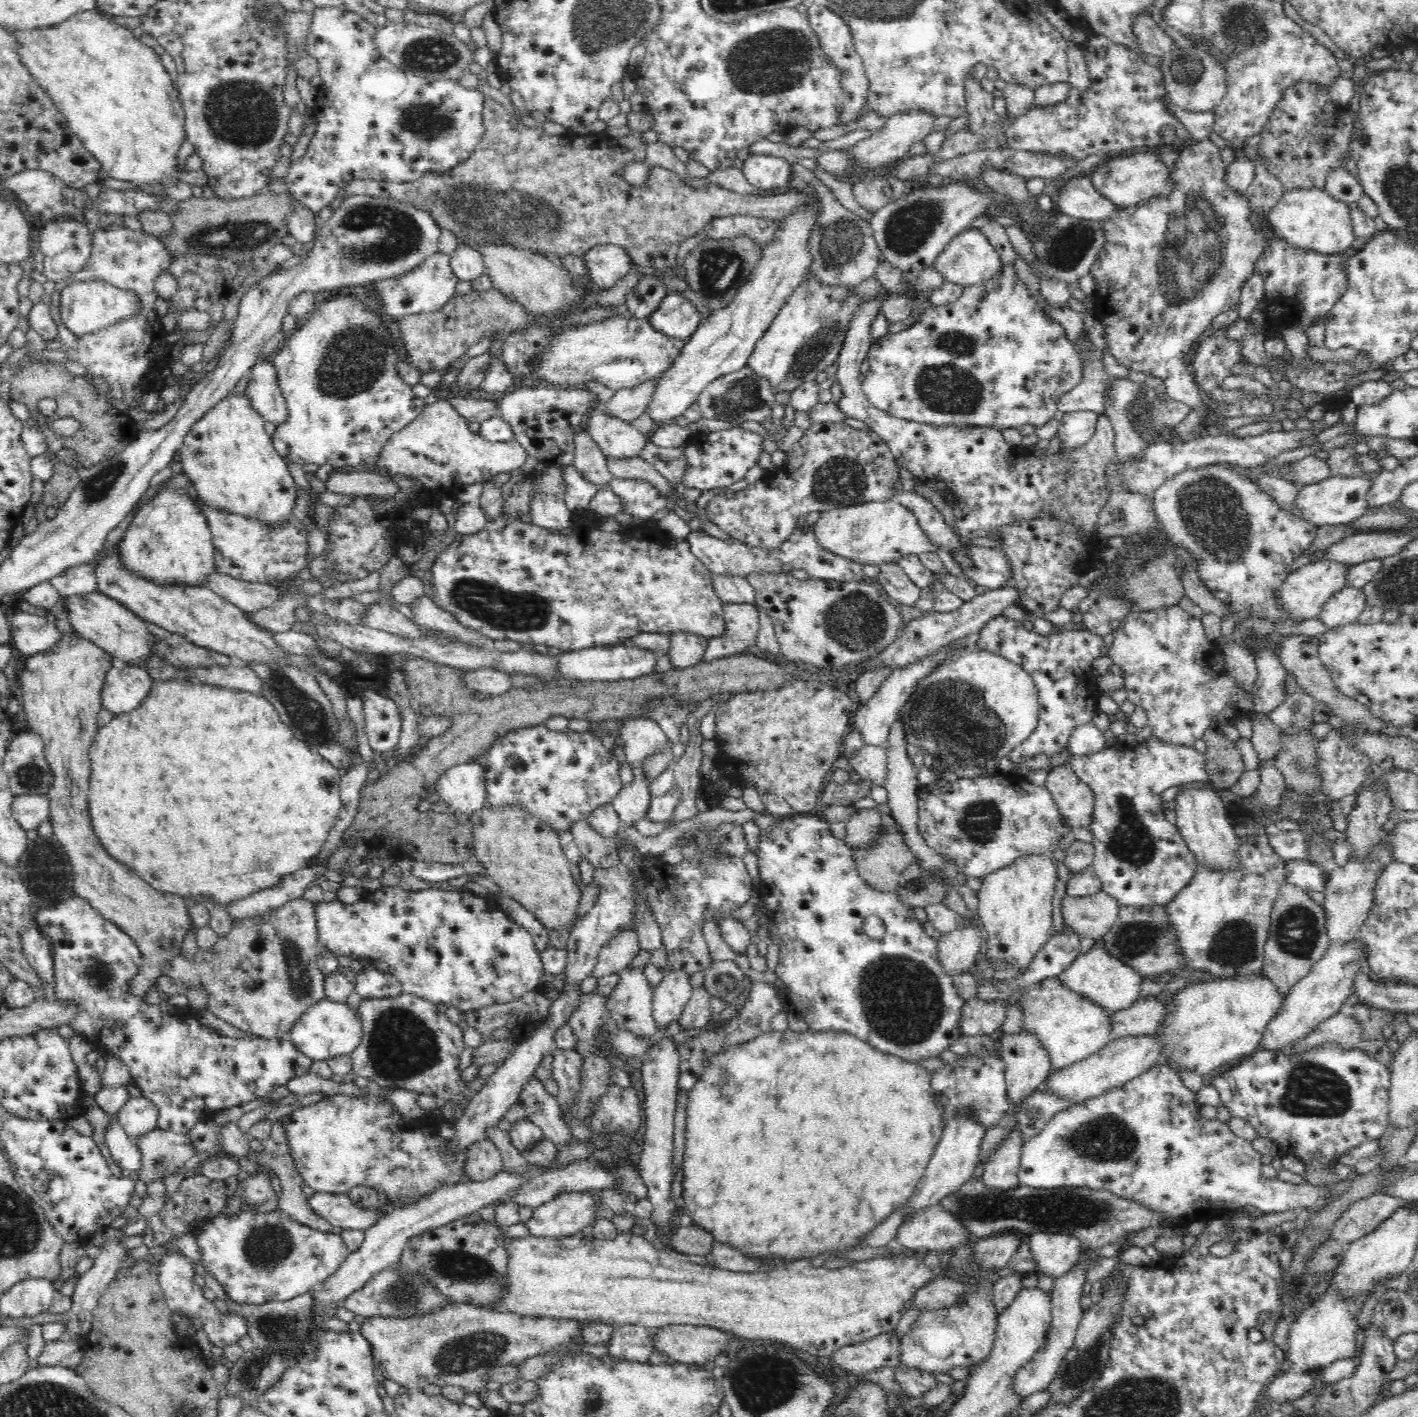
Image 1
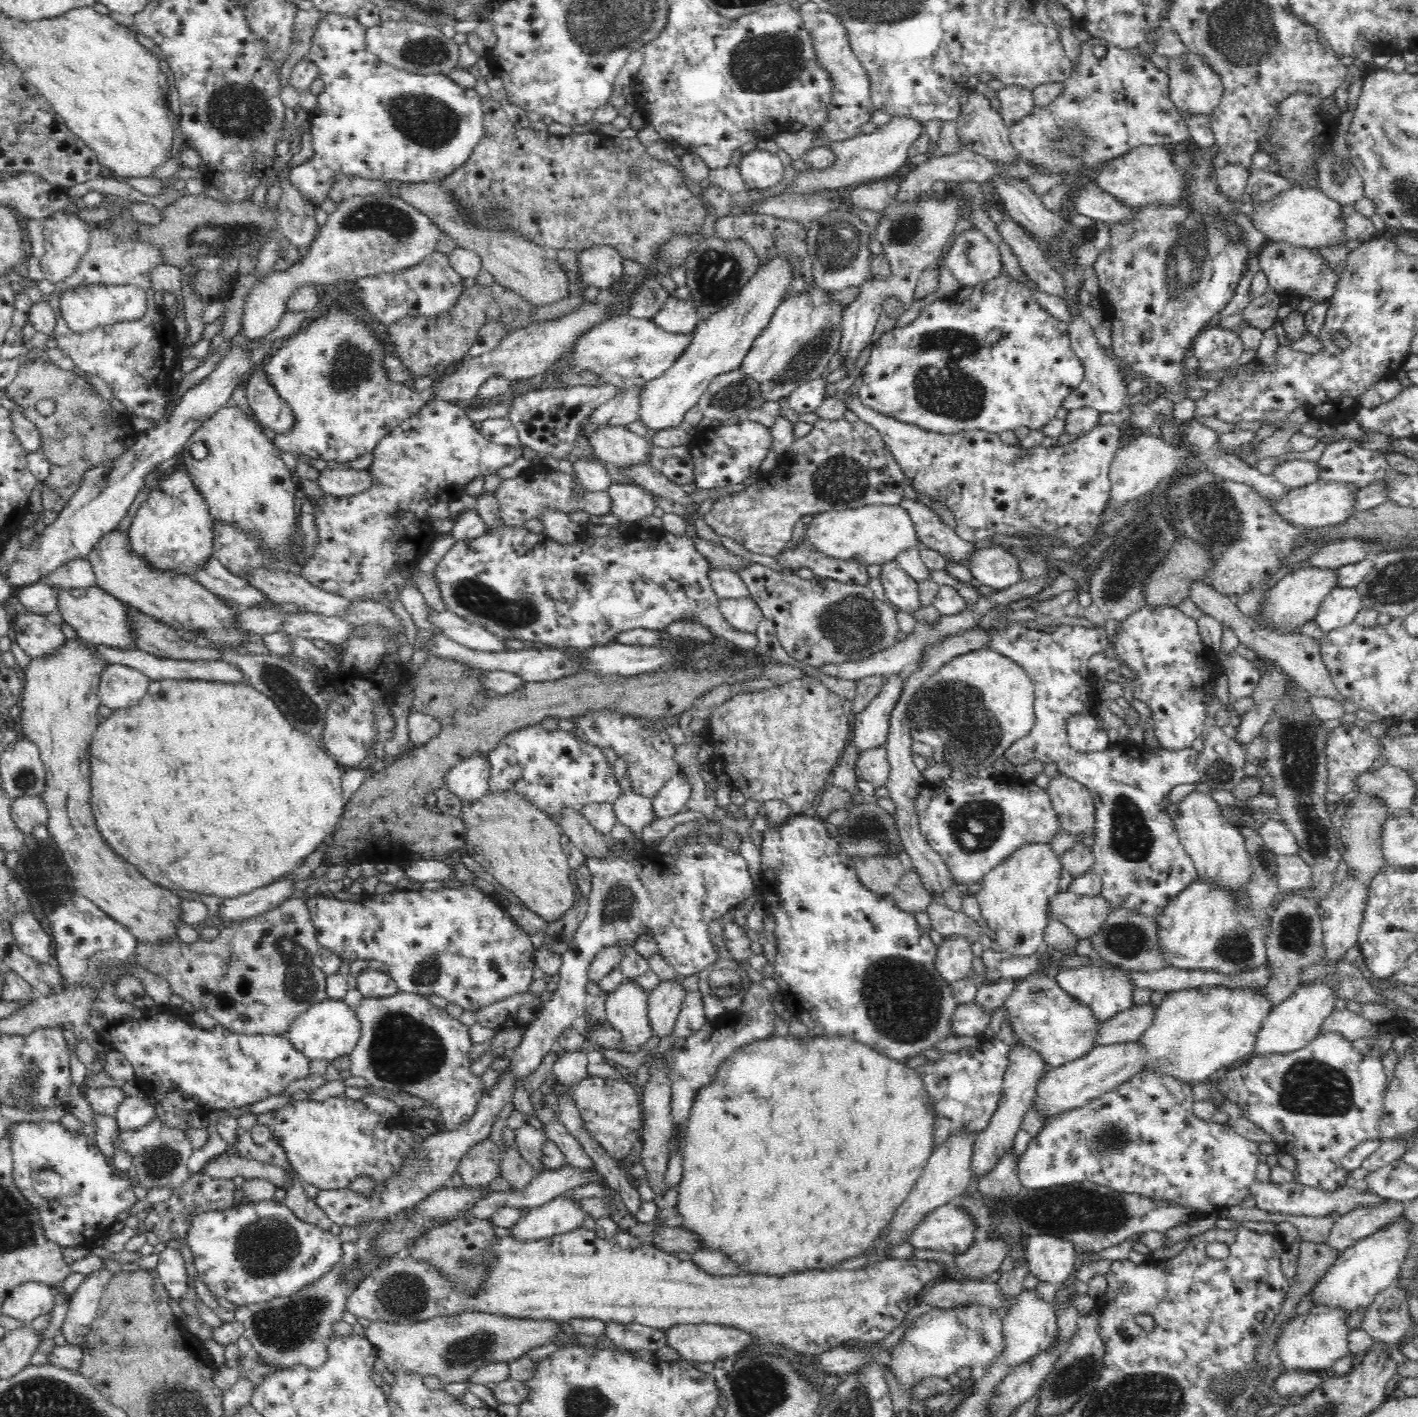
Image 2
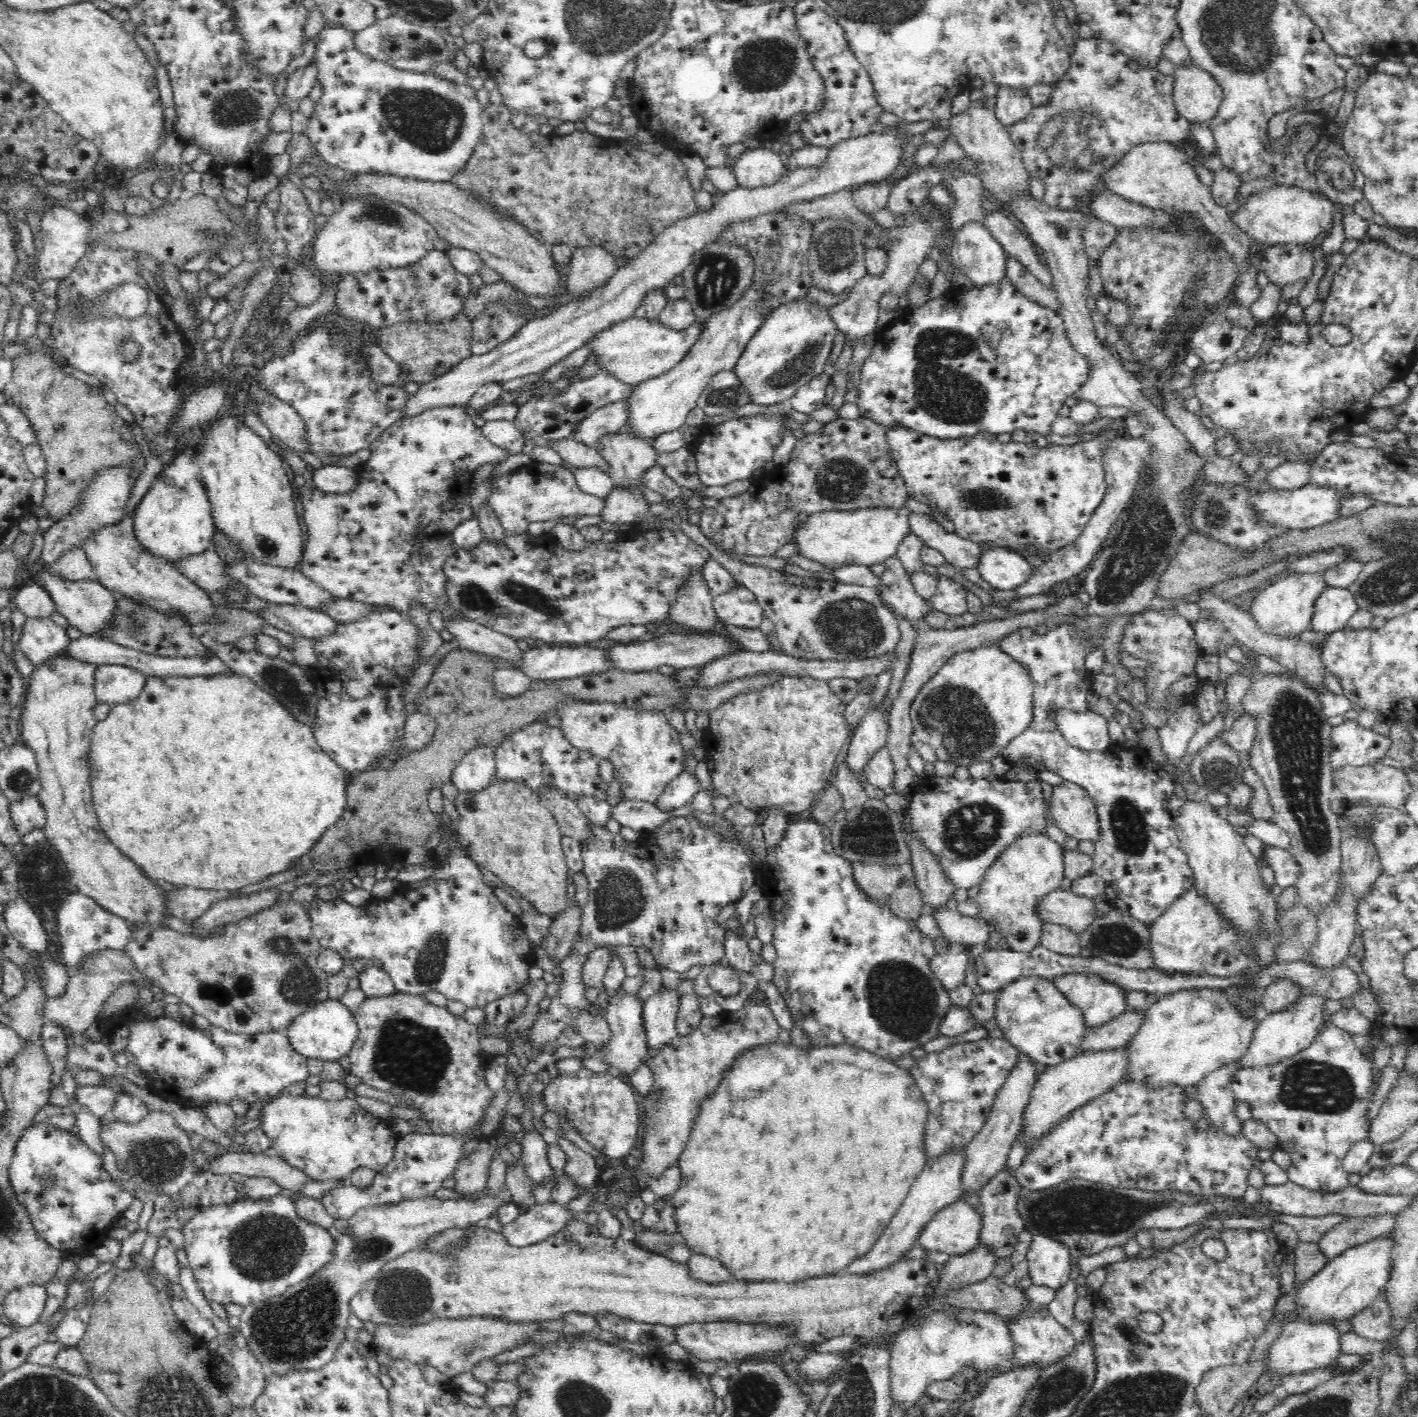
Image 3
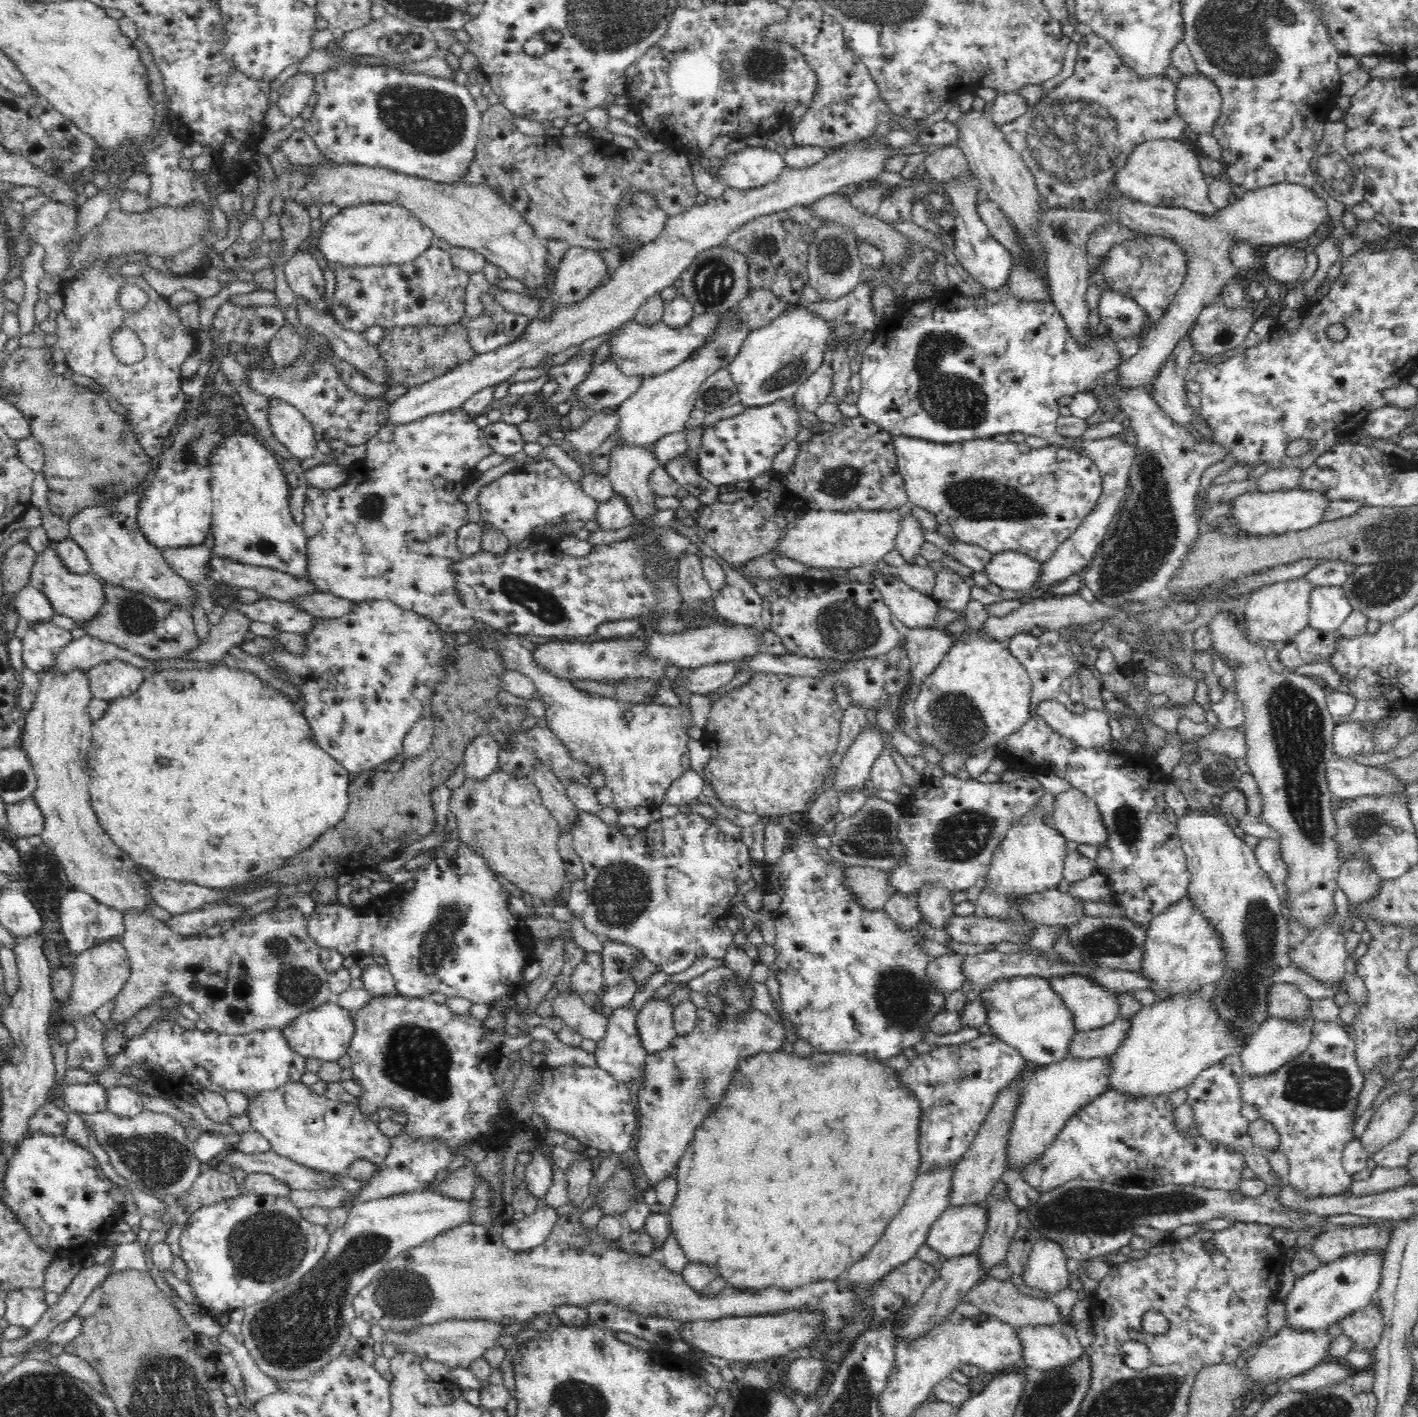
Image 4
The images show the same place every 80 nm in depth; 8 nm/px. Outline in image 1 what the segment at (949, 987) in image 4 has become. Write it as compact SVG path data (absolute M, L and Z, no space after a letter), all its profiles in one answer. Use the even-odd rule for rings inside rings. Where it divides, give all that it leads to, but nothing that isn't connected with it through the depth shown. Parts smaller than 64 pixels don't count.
M967 919L960 930L941 934L937 957L943 972L951 977L971 973L981 942L980 929L972 919Z

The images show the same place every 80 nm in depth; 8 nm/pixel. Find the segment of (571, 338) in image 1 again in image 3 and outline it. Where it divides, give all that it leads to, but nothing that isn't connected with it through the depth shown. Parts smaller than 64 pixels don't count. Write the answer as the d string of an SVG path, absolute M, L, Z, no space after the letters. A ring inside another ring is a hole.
M633 317L592 338L590 342L586 342L586 346L589 352L594 354L598 366L606 367L606 370L612 371L619 380L636 386L674 368L698 342L700 334L704 334L704 322L706 321L696 320L686 330L672 330L658 319L650 322Z

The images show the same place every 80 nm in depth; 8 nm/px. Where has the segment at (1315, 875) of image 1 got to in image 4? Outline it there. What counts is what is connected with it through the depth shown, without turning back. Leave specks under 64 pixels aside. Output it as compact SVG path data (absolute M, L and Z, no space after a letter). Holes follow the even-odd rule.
M1272 837L1259 838L1253 850L1260 868L1267 874L1273 884L1284 883L1287 876L1286 865L1282 861L1279 842Z

